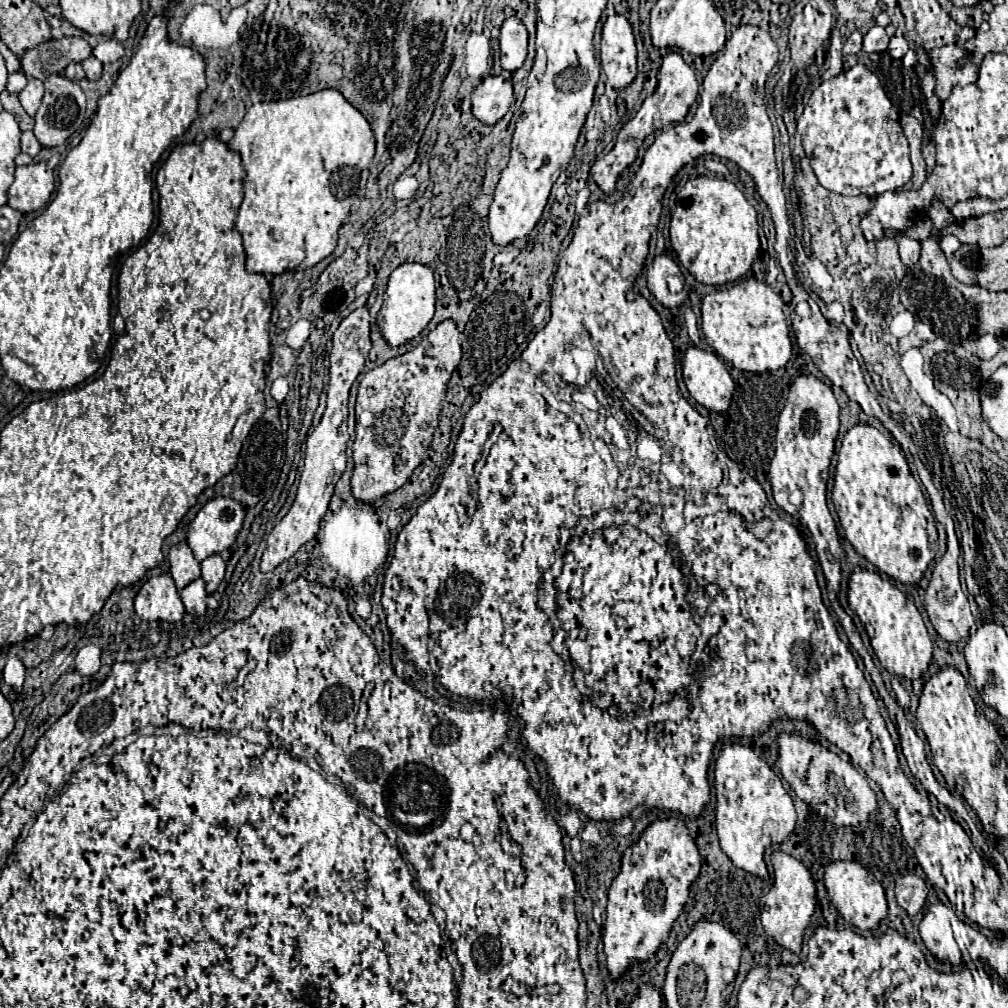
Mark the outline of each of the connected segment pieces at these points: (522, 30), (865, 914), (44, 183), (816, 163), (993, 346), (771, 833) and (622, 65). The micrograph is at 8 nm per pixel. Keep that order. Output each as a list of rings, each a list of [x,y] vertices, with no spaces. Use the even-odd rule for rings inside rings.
[[[506,18],[502,28],[500,28],[500,62],[504,70],[518,70],[524,60],[526,60],[526,52],[528,52],[528,32],[526,26],[522,24],[522,20],[518,18]]]
[[[842,860],[830,862],[824,868],[824,886],[828,890],[828,896],[830,896],[832,904],[840,912],[840,916],[846,922],[850,922],[852,926],[860,928],[860,930],[876,928],[880,924],[880,920],[888,914],[882,884],[874,878],[872,872],[868,872],[864,866],[860,866],[854,860],[850,860],[850,862],[842,862]]]
[[[46,162],[18,166],[16,180],[8,190],[8,206],[20,212],[40,210],[54,192],[54,170]]]
[[[862,64],[852,66],[848,72],[842,72],[836,78],[824,80],[812,92],[802,116],[798,118],[798,132],[802,134],[802,146],[806,156],[810,158],[810,166],[818,182],[830,192],[842,196],[866,194],[874,198],[884,192],[902,190],[912,180],[910,148],[900,128],[898,112],[892,108],[892,102],[888,100],[878,76]]]
[[[986,334],[986,336],[980,336],[976,342],[974,342],[974,352],[980,360],[990,360],[998,354],[998,350],[1002,348],[1002,342],[998,336],[992,336],[992,334]]]
[[[728,742],[722,746],[720,756],[716,758],[716,766],[714,766],[714,774],[716,774],[716,832],[718,832],[718,840],[722,850],[728,854],[728,858],[734,862],[734,866],[752,872],[756,876],[768,878],[768,870],[764,864],[764,850],[770,844],[780,844],[796,826],[796,810],[792,804],[790,794],[784,790],[780,778],[774,774],[774,770],[760,758],[754,754],[754,750],[750,746],[744,744],[734,744]]]
[[[622,14],[608,16],[602,26],[600,65],[612,88],[626,88],[638,73],[632,26]]]

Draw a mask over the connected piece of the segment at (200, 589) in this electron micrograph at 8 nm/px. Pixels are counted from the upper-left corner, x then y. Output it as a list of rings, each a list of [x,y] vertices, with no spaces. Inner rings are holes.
[[[196,578],[192,584],[188,584],[184,590],[180,590],[180,598],[182,598],[188,614],[198,614],[198,616],[204,614],[206,596],[208,596],[208,592],[206,592],[206,584],[202,578]]]

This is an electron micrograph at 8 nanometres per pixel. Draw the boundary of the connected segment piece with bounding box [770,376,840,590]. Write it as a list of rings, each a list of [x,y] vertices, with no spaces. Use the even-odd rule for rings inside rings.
[[[798,376],[790,386],[786,406],[778,418],[776,454],[770,462],[770,484],[774,502],[790,516],[796,516],[810,530],[828,590],[840,590],[840,542],[836,524],[826,506],[826,480],[830,458],[834,454],[834,440],[838,436],[838,414],[840,406],[830,386],[826,386],[816,376]],[[796,488],[804,492],[804,502],[798,508],[788,502],[788,492]]]

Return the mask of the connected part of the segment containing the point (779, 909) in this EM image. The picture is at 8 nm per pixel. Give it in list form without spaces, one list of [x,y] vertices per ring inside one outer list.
[[[776,850],[776,852],[772,852],[770,862],[774,866],[774,884],[758,900],[762,926],[764,926],[766,934],[772,936],[782,948],[788,948],[788,950],[800,954],[802,936],[804,936],[804,930],[806,930],[810,916],[814,914],[814,906],[816,906],[814,880],[810,876],[808,868],[802,862],[798,862],[796,858],[792,858],[790,854]]]

